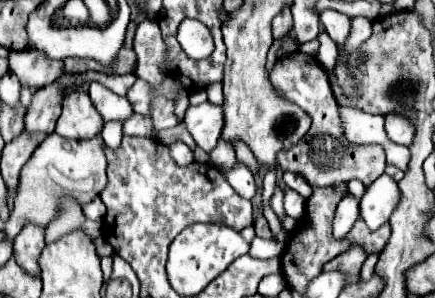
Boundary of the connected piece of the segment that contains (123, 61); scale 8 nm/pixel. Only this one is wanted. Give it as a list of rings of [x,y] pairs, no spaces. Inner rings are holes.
[[[132,21],[126,29],[126,39],[124,39],[124,49],[120,49],[120,57],[116,61],[116,73],[118,75],[124,75],[124,73],[130,73],[132,67],[134,67],[134,61],[136,61],[136,55],[134,55],[134,49],[132,49],[132,37],[134,37],[134,31],[136,31],[136,23]]]

